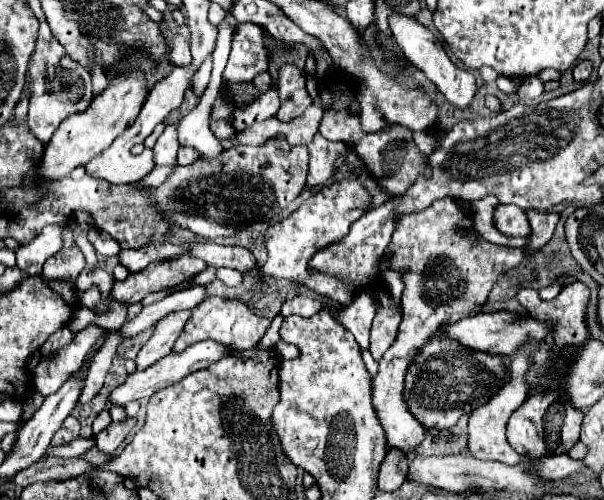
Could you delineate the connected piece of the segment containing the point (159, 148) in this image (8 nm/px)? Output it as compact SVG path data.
M169 124L165 128L165 132L161 134L161 138L157 140L157 144L153 146L153 162L155 162L155 166L171 166L171 164L175 164L175 156L177 156L177 148L179 148L179 142L175 138L177 138L175 126Z

